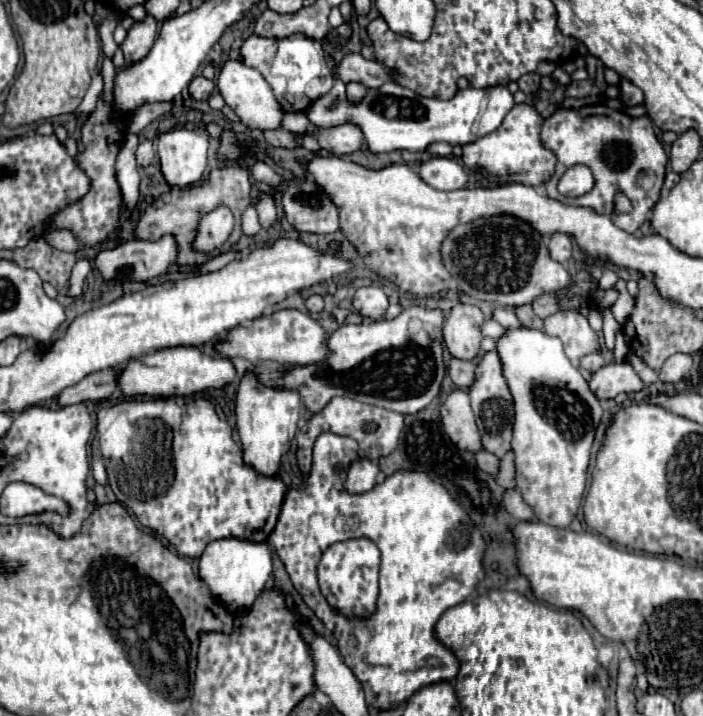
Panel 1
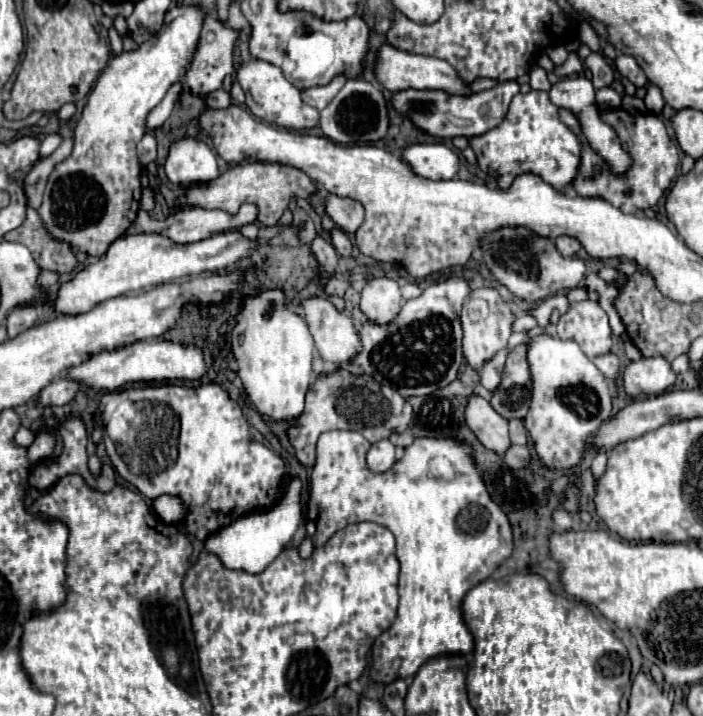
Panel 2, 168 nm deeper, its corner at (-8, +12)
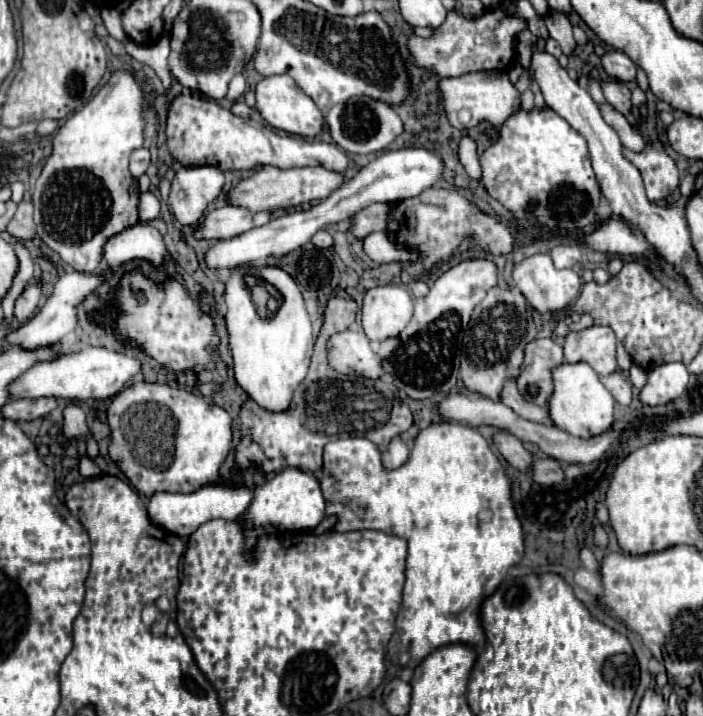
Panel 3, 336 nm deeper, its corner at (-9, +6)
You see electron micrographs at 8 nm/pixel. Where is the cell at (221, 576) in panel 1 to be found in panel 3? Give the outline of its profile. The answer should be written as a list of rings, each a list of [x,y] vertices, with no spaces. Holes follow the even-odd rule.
[[[293,466],[283,468],[271,480],[267,480],[259,490],[255,490],[253,502],[243,516],[247,548],[255,546],[259,534],[263,532],[273,534],[275,530],[305,530],[305,528],[313,530],[323,520],[325,508],[327,508],[327,502],[323,498],[321,484],[313,474]]]

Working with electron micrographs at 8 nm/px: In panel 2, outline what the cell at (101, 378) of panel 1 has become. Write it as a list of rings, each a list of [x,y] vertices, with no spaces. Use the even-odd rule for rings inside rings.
[[[60,376],[58,380],[50,382],[42,392],[40,392],[40,398],[38,402],[42,406],[62,406],[62,404],[68,404],[76,392],[82,388],[82,382],[76,382],[68,376]]]

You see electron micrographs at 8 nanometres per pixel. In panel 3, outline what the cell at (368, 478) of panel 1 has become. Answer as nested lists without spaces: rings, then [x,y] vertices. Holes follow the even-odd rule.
[[[397,436],[397,438],[393,438],[389,442],[387,450],[383,452],[383,466],[387,470],[399,468],[399,466],[403,466],[407,462],[407,458],[409,458],[409,446]]]

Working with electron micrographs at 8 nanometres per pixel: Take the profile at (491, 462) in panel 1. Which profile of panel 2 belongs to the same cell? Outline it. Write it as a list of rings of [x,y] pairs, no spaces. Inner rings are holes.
[[[510,446],[510,448],[504,452],[502,460],[504,460],[506,466],[510,466],[510,468],[514,468],[514,470],[524,468],[524,466],[528,466],[528,462],[530,462],[530,450],[528,450],[526,446]]]

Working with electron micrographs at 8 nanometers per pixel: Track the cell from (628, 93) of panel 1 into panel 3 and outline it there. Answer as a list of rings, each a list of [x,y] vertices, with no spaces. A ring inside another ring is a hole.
[[[611,50],[611,52],[605,52],[601,56],[601,64],[605,68],[605,72],[611,76],[611,78],[617,78],[621,82],[629,82],[629,80],[635,80],[635,70],[637,66],[629,60],[627,54],[619,52],[619,50]]]

